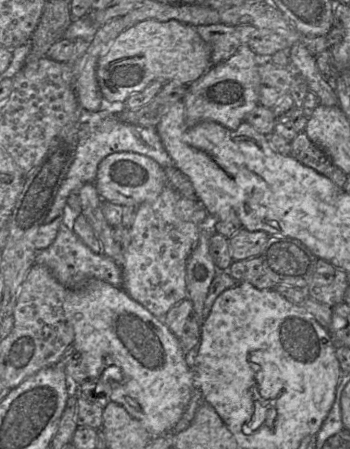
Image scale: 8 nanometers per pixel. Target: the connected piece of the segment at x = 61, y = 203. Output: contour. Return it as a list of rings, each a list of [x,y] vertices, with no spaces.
[[[113,111],[82,112],[80,116],[79,139],[76,156],[65,179],[63,180],[53,205],[43,224],[52,223],[57,217],[64,215],[64,207],[72,193],[78,193],[87,183],[94,183],[99,164],[103,159],[114,153],[132,152],[155,160],[161,167],[173,167],[173,161],[165,150],[160,136],[154,127],[141,127],[123,123]]]

